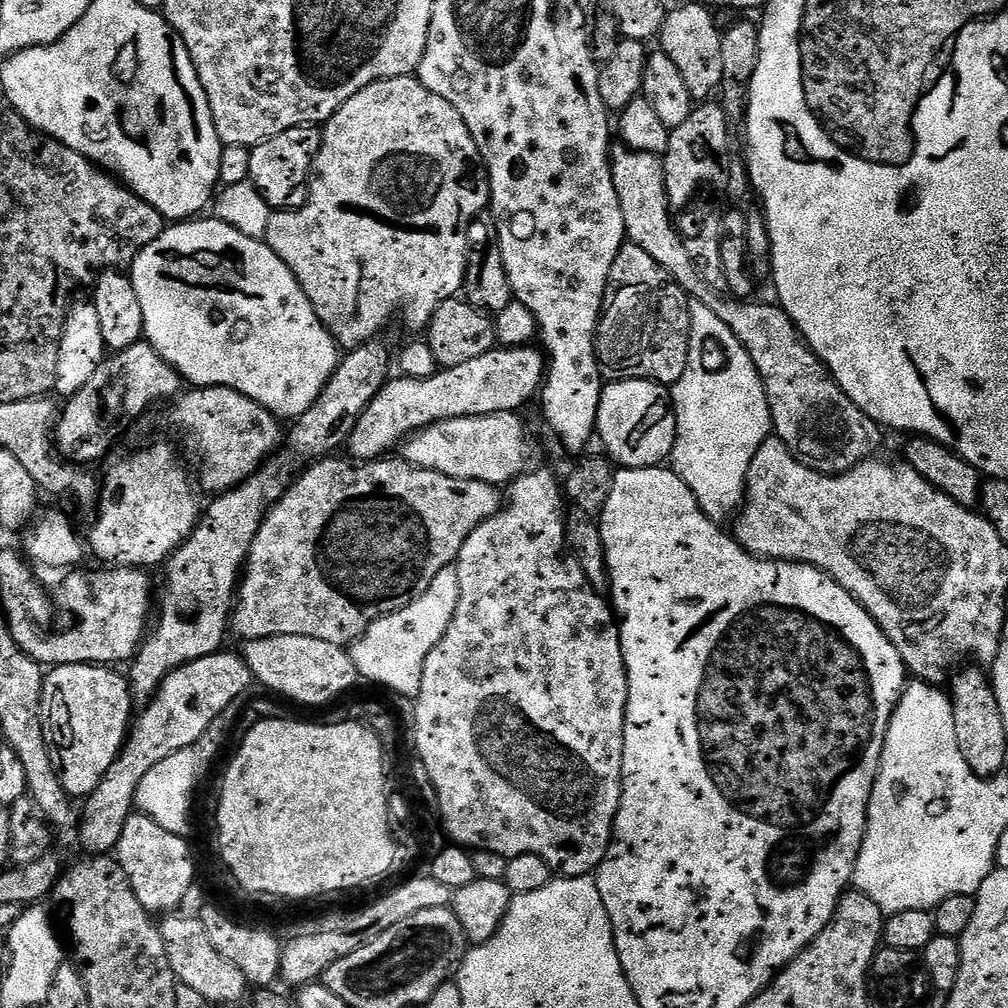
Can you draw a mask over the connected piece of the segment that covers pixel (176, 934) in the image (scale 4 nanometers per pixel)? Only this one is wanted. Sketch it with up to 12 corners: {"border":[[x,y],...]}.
{"border":[[203,919],[160,924],[177,981],[215,1005],[248,990],[210,942]]}

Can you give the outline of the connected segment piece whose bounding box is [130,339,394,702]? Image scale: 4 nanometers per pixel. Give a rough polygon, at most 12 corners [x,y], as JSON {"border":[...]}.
{"border":[[351,349],[286,443],[217,495],[166,561],[160,621],[131,661],[137,701],[221,651],[254,538],[309,464],[389,383]]}

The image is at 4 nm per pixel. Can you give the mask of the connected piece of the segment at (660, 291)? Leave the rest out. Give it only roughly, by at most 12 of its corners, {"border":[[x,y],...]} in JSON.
{"border":[[621,254],[596,327],[605,377],[671,386],[688,365],[683,286]]}

